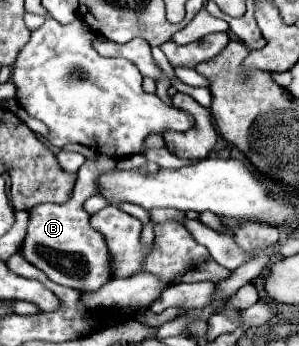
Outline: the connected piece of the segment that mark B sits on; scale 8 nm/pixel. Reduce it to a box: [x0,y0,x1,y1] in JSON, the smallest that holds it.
[21,155,115,291]

